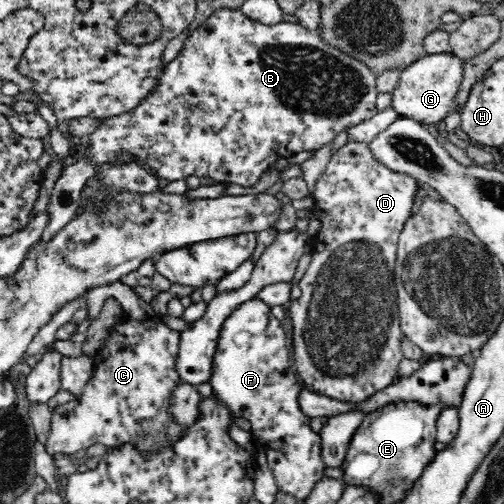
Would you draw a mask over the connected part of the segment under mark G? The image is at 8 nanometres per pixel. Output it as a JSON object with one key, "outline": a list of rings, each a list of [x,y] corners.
{"outline":[[[454,53],[430,54],[415,60],[400,73],[398,86],[393,90],[392,106],[401,116],[423,124],[444,120],[454,106],[455,96],[464,74],[463,59]]]}

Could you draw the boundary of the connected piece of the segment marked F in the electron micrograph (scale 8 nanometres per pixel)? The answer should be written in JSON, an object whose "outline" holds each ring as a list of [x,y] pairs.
{"outline":[[[251,298],[232,311],[232,314],[222,322],[218,347],[212,356],[212,372],[208,382],[203,385],[206,393],[216,401],[224,402],[234,418],[245,418],[250,422],[251,436],[254,446],[263,448],[267,456],[270,471],[276,479],[278,490],[296,497],[302,502],[314,489],[314,486],[325,478],[324,461],[320,457],[320,435],[314,433],[310,427],[310,417],[304,415],[298,407],[298,394],[303,389],[298,384],[295,369],[290,367],[286,333],[278,321],[270,313],[270,305],[258,299]]]}

